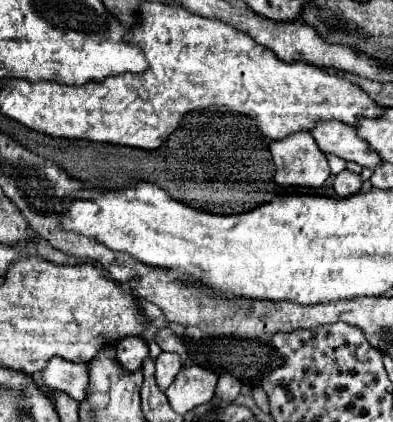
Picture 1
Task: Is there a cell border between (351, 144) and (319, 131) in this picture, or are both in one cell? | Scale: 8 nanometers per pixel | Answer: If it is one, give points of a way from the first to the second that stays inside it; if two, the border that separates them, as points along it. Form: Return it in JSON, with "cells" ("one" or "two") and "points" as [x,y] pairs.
{"cells":"one","points":[[332,148]]}

